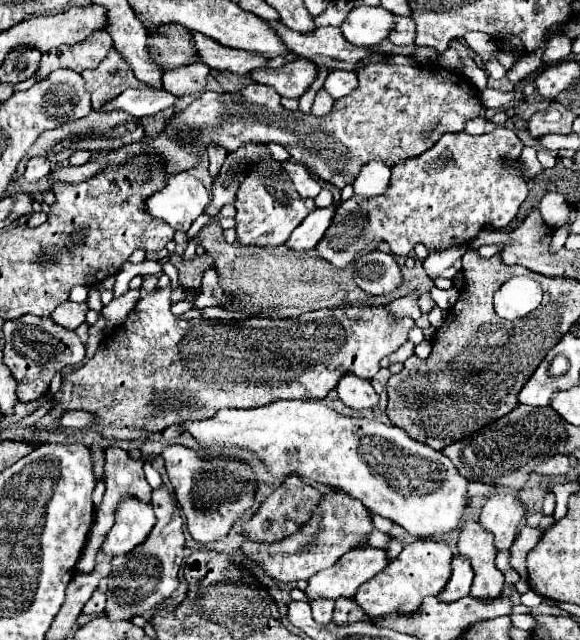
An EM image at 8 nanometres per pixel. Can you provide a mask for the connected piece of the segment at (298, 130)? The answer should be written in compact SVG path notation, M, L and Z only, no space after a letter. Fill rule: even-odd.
M368 64L364 68L358 70L358 88L336 100L334 108L330 114L326 116L314 116L314 114L302 114L300 110L286 110L280 102L280 96L270 90L268 86L258 86L258 84L248 84L244 90L240 92L204 92L198 100L194 100L184 112L176 114L172 118L172 124L166 124L166 128L160 132L160 136L156 136L150 142L134 142L128 146L122 146L114 152L102 154L98 160L88 162L84 166L60 166L56 170L50 172L50 182L48 188L54 190L56 184L64 182L64 184L78 184L78 182L86 182L92 176L104 172L106 168L116 168L122 166L126 162L130 162L136 156L142 154L154 154L162 158L162 168L166 174L178 174L178 172L186 172L194 166L200 164L200 156L208 150L208 144L216 144L226 148L228 152L234 152L238 146L248 144L248 142L276 142L282 144L294 160L302 162L310 174L338 186L344 188L346 184L354 182L360 168L364 164L368 164L370 160L382 160L388 166L394 166L394 162L402 160L402 158L414 158L422 152L426 152L428 148L432 148L442 134L446 132L462 132L464 130L464 122L470 118L480 116L482 112L482 102L480 102L480 94L470 86L470 82L466 82L466 78L462 74L452 74L448 70L436 70L436 68L422 68L422 66L390 66L390 64ZM182 130L194 130L196 132L196 140L194 142L184 142L180 138Z

